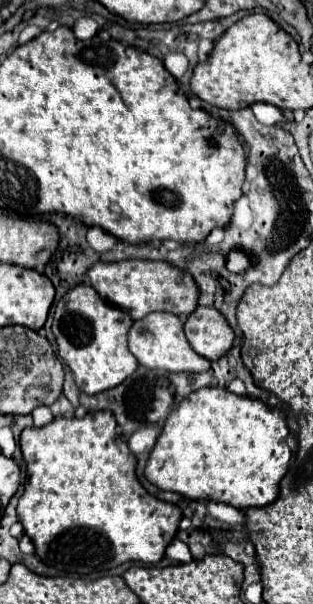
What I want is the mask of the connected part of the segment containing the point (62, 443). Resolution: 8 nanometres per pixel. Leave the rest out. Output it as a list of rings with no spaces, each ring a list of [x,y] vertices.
[[[89,411],[81,419],[57,417],[45,427],[23,429],[19,447],[27,463],[29,481],[17,503],[19,523],[35,545],[35,553],[61,571],[87,575],[113,569],[125,561],[159,563],[177,533],[181,509],[149,495],[135,475],[137,459],[127,443],[115,433],[111,411]]]

